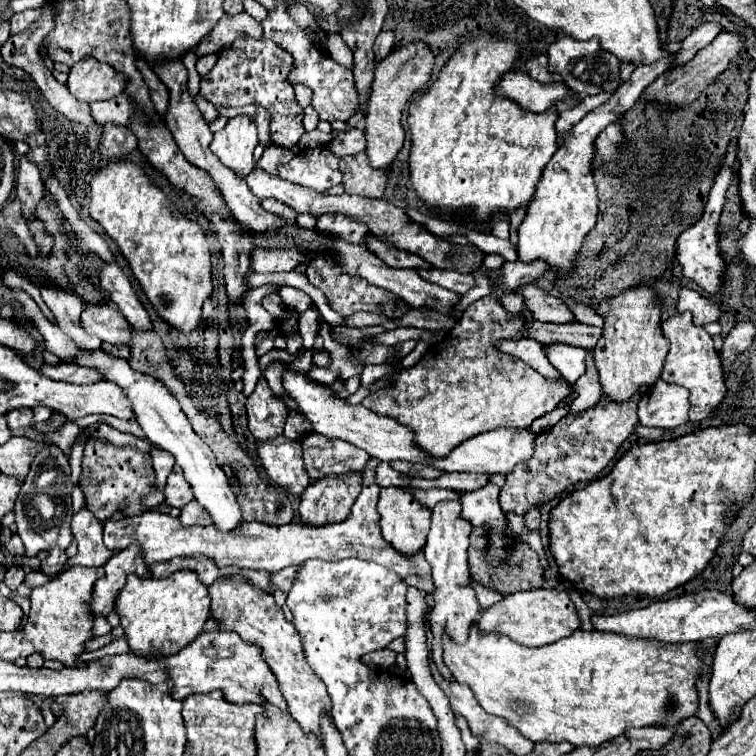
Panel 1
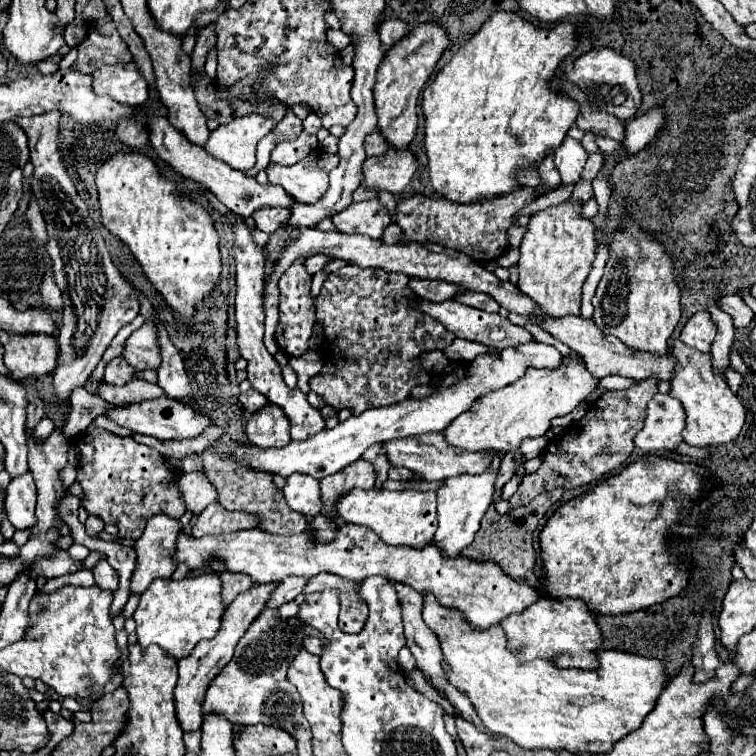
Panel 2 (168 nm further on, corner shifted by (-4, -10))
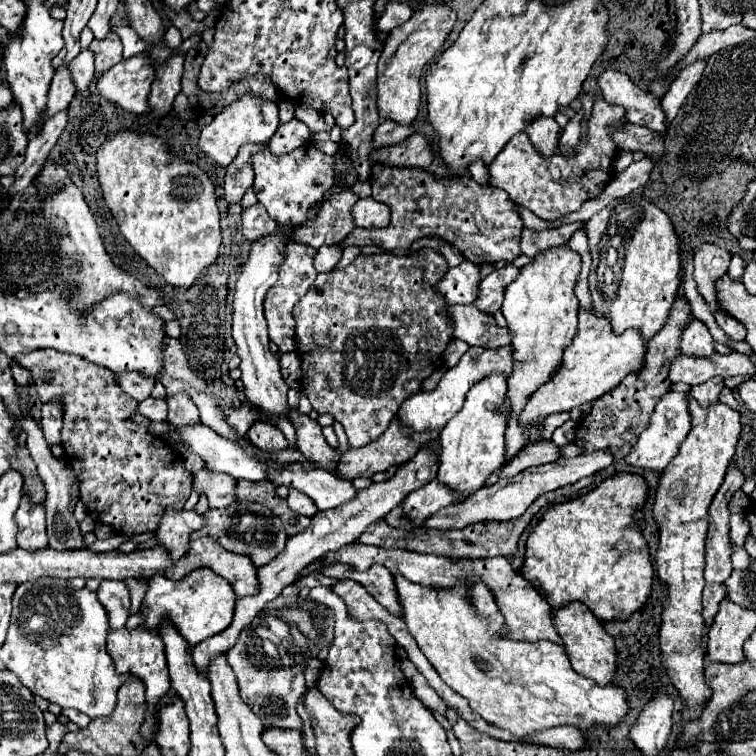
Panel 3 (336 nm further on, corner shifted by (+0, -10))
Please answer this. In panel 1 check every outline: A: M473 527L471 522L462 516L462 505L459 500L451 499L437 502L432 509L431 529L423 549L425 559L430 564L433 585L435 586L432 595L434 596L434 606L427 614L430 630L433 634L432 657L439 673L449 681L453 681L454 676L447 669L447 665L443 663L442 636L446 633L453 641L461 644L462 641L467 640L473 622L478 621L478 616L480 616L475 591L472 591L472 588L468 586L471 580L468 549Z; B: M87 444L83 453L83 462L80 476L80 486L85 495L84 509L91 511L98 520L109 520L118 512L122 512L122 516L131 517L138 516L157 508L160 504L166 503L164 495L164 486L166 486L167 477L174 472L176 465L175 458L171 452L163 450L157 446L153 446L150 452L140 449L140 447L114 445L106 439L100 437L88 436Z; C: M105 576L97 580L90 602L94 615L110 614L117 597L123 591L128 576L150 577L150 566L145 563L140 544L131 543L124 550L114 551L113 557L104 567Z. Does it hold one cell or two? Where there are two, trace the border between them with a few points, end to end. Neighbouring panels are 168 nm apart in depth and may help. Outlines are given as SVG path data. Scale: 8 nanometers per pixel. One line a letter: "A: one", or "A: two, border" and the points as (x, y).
A: one
B: two, border (149, 452), (152, 468), (155, 472), (155, 485), (163, 489)
C: one

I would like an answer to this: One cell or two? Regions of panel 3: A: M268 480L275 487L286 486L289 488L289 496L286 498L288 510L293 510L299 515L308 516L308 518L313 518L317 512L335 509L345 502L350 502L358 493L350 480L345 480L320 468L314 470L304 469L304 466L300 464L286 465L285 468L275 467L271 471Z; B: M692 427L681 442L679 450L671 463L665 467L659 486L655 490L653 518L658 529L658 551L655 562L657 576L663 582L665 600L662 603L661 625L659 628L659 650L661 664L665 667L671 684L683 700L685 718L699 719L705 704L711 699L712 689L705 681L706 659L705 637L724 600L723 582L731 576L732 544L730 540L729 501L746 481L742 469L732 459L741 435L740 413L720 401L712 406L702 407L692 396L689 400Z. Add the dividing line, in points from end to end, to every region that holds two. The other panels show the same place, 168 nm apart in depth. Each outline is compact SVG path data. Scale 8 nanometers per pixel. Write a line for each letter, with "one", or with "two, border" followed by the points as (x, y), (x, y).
A: two, border (290, 489), (293, 487), (304, 493), (319, 511)
B: two, border (732, 461), (707, 511), (705, 582), (701, 590), (701, 609), (707, 627)

